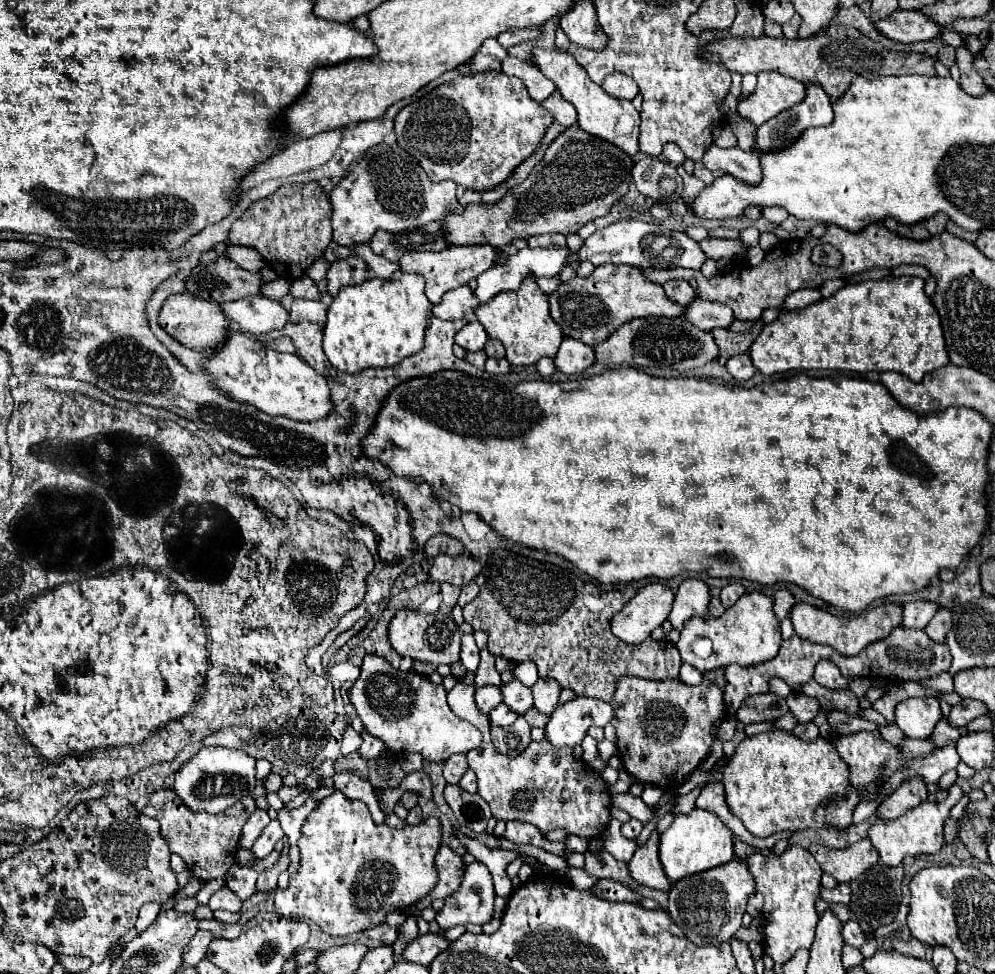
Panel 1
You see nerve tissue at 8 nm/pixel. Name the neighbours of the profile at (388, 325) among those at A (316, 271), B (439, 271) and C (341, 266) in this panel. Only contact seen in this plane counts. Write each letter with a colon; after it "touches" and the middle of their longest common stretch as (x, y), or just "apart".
A: apart
B: touches (425, 282)
C: touches (352, 285)

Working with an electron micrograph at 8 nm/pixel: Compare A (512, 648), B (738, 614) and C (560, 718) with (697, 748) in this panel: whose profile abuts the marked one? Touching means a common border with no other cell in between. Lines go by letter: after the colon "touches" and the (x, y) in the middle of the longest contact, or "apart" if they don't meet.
A: touches (640, 678)
B: touches (713, 669)
C: touches (613, 711)

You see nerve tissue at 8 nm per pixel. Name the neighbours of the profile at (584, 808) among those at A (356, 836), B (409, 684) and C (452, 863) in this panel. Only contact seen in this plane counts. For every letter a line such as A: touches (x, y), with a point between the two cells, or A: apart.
A: apart
B: touches (466, 721)
C: apart

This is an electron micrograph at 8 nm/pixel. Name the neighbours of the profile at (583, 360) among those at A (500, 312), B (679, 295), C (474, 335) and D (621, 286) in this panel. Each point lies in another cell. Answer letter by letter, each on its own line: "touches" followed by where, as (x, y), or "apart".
A: touches (558, 348)
B: apart
C: apart
D: touches (579, 340)

